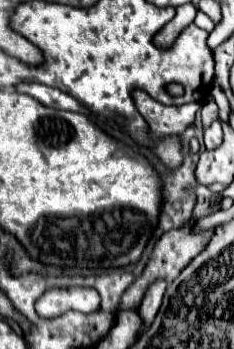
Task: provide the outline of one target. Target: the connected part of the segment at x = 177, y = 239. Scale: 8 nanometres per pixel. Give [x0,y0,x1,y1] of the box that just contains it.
[119,227,207,309]

